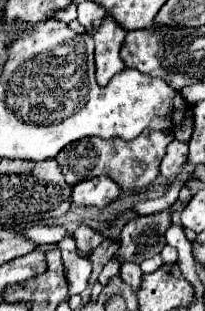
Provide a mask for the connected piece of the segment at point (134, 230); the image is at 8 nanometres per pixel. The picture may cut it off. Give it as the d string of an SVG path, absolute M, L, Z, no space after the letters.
M170 210L150 214L150 216L138 216L136 220L130 220L120 234L120 248L112 256L112 260L104 266L100 272L100 284L108 286L108 282L114 276L120 276L120 268L124 262L142 262L146 258L152 258L160 254L160 250L166 246L164 232L172 224Z

